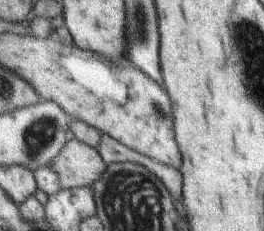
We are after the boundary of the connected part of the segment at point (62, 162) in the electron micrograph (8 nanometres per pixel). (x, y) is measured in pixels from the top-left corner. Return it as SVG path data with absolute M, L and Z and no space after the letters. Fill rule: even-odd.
M75 138L63 144L49 165L56 172L63 190L92 187L92 183L99 179L106 168L95 148Z

